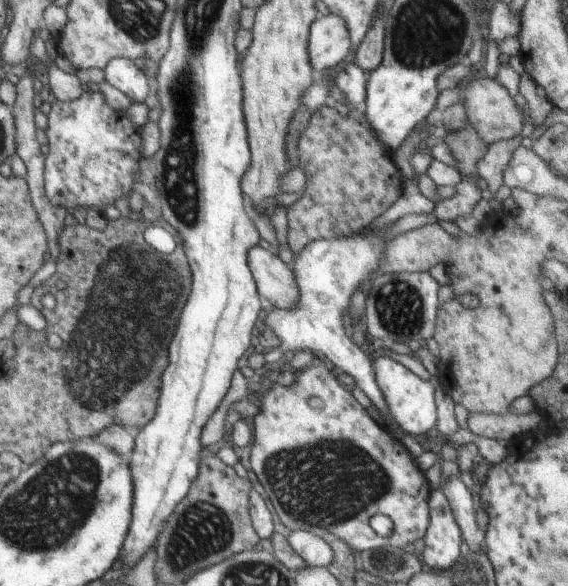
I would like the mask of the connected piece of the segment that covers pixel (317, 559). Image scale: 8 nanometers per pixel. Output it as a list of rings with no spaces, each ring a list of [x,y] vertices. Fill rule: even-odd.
[[[291,531],[288,538],[292,550],[313,567],[327,567],[333,559],[331,546],[319,536],[308,531]]]

